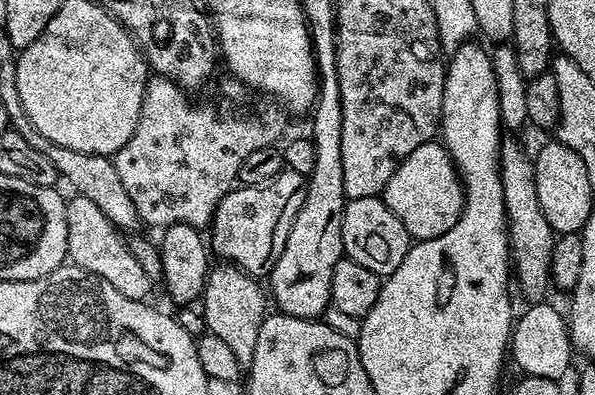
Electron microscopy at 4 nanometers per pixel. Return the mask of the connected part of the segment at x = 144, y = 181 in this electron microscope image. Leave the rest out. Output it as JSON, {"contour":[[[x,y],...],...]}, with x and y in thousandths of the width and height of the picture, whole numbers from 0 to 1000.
{"contour":[[[252,187],[227,337],[220,337],[213,367],[207,367],[207,377],[188,395],[200,451],[207,456],[207,471],[220,496],[227,529],[234,534],[239,567],[250,572],[252,565],[266,580],[296,565],[313,565],[333,580],[350,577],[368,509],[398,463],[398,441],[408,408],[415,408],[415,395],[429,387],[429,377],[461,370],[467,359],[466,349],[479,332],[479,273],[450,241],[412,218],[400,200],[378,195],[365,220],[358,271],[351,261],[318,263],[316,248],[319,243],[281,195]]]}

